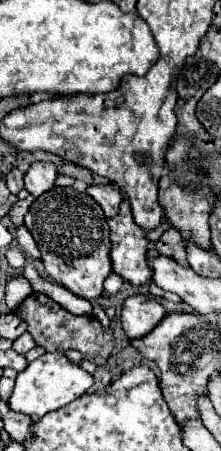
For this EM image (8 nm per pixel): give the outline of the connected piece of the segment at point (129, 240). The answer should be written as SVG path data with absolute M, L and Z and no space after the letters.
M127 198L121 202L119 214L109 220L109 228L113 244L111 248L113 272L123 276L131 284L151 282L153 270L149 268L149 258L147 258L151 242L147 240L145 230L135 224Z

